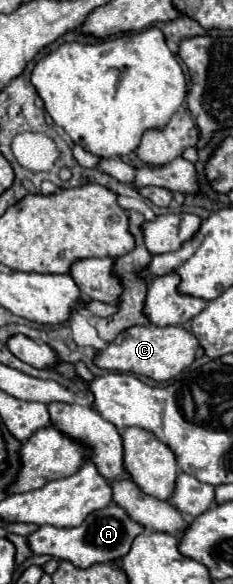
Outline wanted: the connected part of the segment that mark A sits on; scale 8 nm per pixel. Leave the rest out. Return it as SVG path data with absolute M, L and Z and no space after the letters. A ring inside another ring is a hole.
M110 504L108 508L102 508L100 512L92 512L84 524L76 528L52 528L52 526L42 526L34 534L26 538L28 548L34 554L50 554L58 560L70 560L78 568L88 568L98 562L118 562L128 550L132 540L142 534L144 528L136 524L124 508Z

